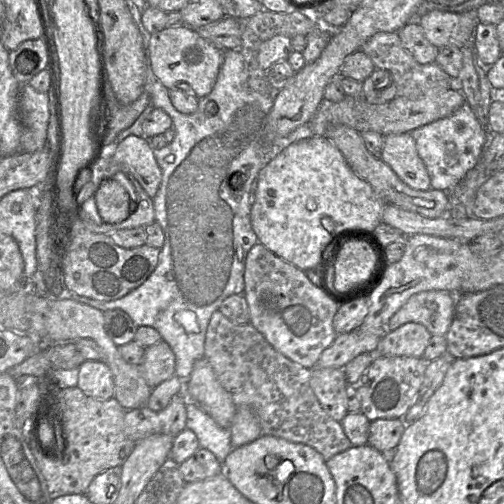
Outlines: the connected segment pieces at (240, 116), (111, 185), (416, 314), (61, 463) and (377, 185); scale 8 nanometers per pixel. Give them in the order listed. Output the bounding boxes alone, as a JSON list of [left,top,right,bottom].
[[56,50,281,381],[95,179,130,224],[387,290,456,336],[23,386,133,497],[326,125,449,218]]

